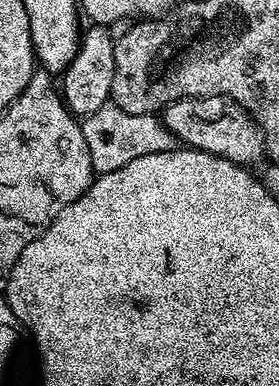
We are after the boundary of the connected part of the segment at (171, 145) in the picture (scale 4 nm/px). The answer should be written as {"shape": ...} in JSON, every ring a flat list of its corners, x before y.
{"shape":[[107,104,85,117,80,127,82,136,86,136,86,148,90,148,90,164,97,175,106,172,118,172,130,160,138,156,150,156,154,152,166,152,177,149,176,137,164,127,156,114,131,114,120,106]]}

